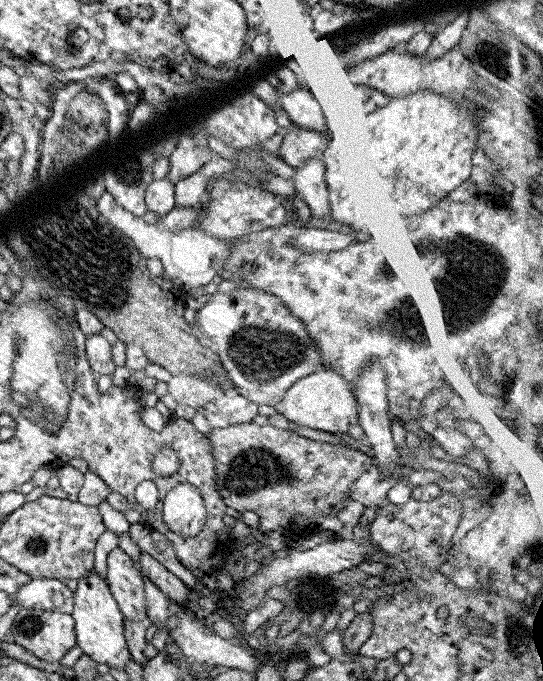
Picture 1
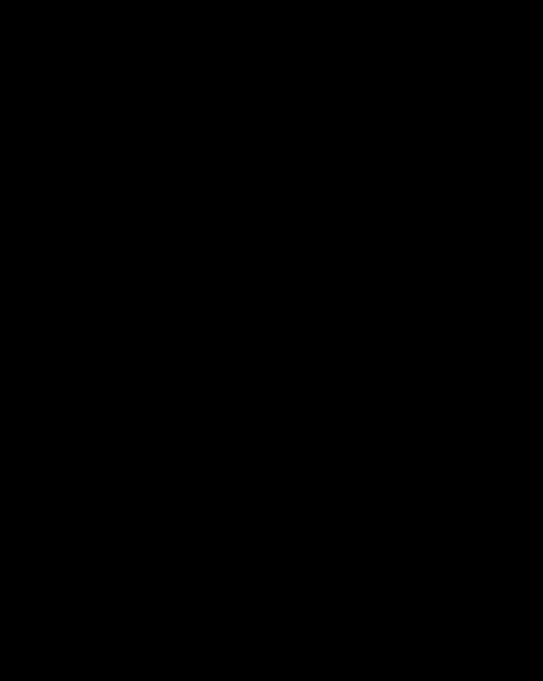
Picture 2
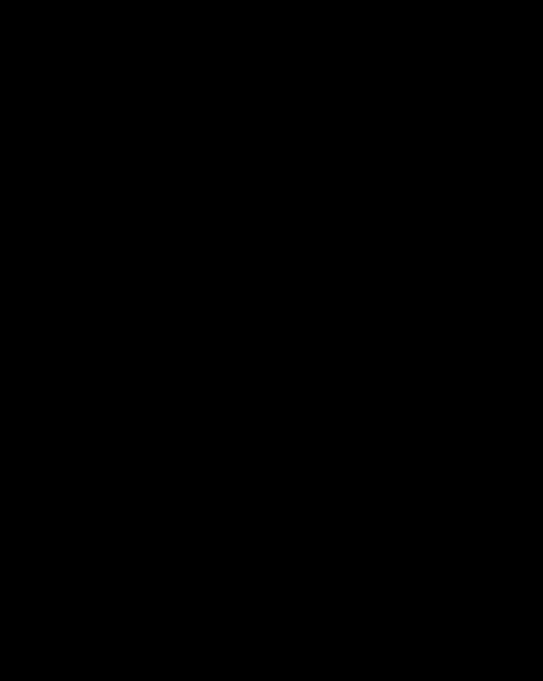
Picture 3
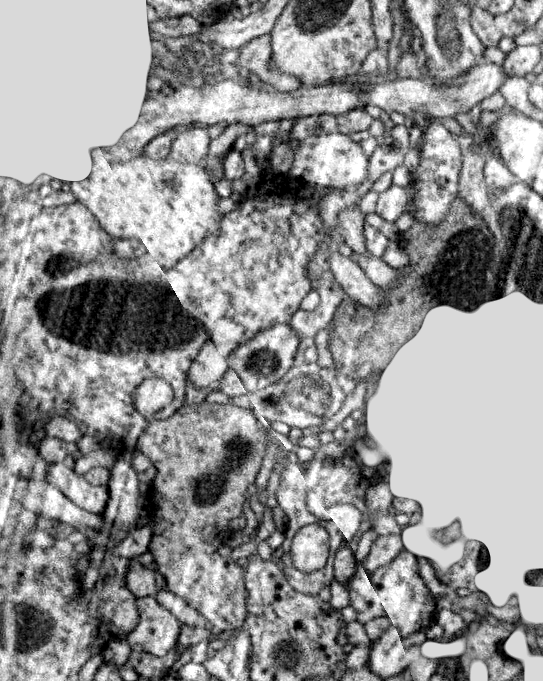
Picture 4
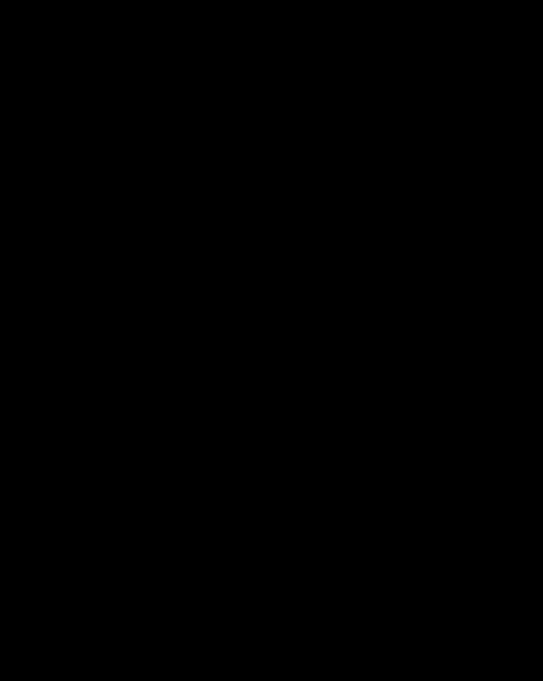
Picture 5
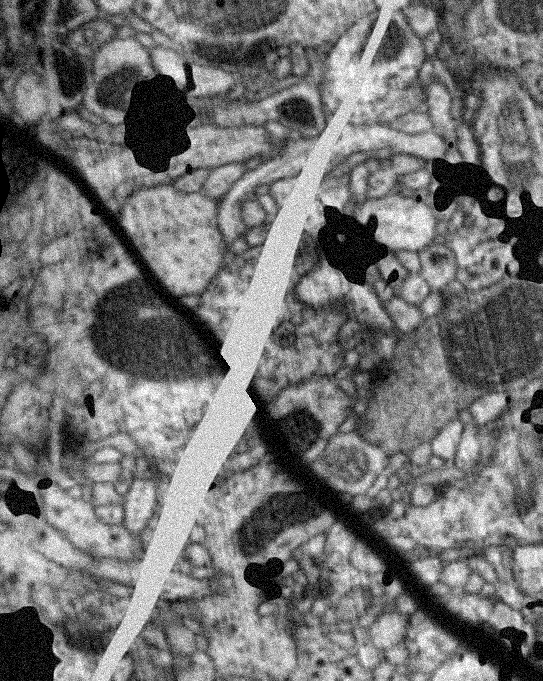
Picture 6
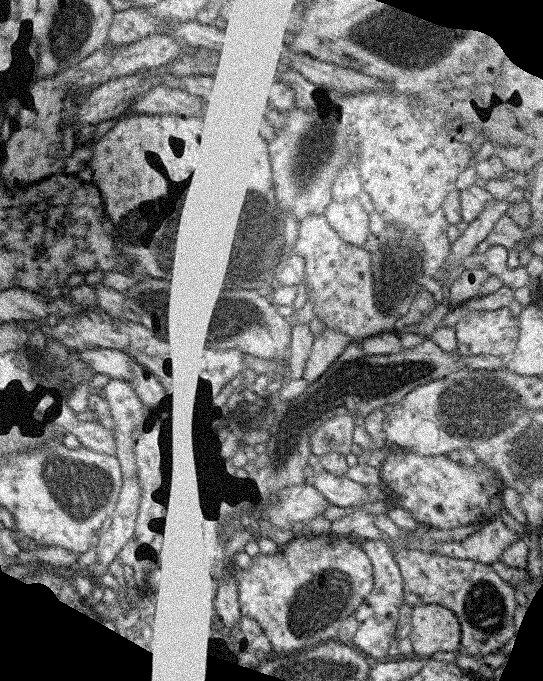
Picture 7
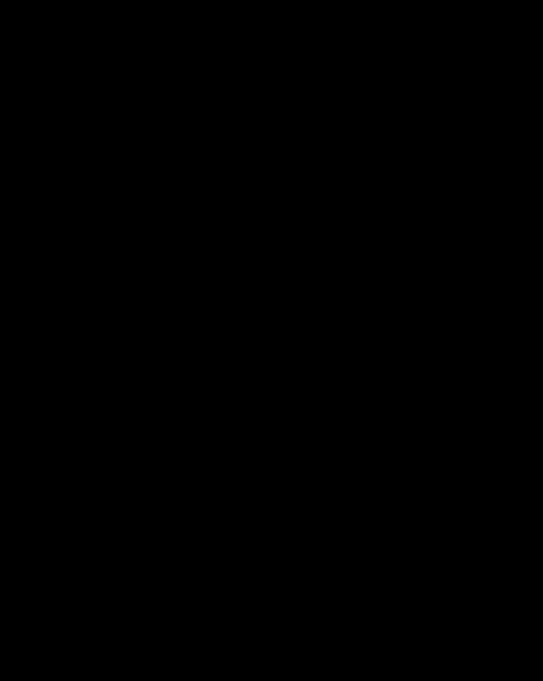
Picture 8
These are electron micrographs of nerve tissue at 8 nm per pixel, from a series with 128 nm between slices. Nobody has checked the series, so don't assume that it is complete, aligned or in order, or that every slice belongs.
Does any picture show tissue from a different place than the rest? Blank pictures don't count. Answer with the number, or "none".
none

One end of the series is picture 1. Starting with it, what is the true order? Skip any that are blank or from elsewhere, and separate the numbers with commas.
1, 6, 4, 7

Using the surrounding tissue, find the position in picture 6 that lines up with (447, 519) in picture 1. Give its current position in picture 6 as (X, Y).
(82, 544)

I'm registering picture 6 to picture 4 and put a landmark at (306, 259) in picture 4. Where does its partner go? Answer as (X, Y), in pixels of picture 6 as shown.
(349, 319)

